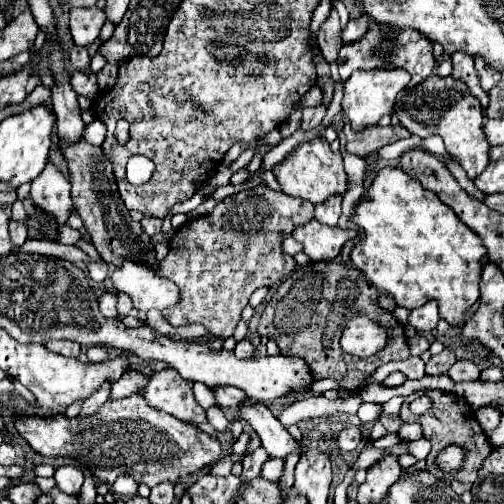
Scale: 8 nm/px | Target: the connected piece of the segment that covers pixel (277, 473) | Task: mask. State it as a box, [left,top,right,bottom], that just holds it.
[261,458,283,482]

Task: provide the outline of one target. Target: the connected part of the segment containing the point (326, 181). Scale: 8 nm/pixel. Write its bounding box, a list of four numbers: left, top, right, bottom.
[273,138,347,204]

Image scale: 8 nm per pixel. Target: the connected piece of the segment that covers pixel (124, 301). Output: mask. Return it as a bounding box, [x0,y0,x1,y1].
[117,294,133,318]

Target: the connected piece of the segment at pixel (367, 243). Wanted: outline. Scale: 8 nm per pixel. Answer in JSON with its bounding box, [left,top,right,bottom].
[351,168,487,326]

